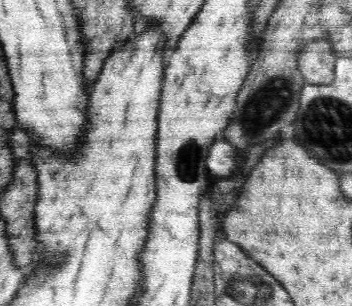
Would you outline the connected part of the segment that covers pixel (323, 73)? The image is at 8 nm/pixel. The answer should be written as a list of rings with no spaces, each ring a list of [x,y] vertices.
[[[311,40],[301,48],[297,56],[302,78],[305,78],[307,83],[316,85],[331,84],[335,61],[333,49],[327,40]]]

